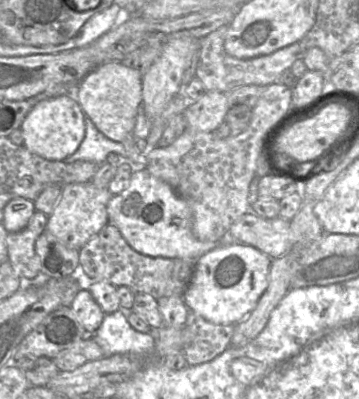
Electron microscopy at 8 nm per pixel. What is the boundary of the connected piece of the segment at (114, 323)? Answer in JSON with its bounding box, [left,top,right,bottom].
[92,309,154,357]

